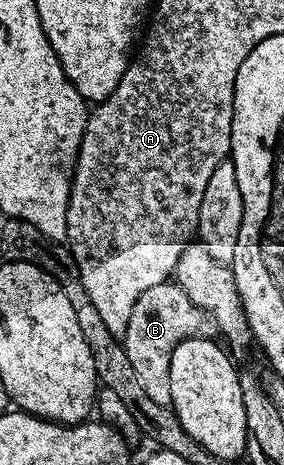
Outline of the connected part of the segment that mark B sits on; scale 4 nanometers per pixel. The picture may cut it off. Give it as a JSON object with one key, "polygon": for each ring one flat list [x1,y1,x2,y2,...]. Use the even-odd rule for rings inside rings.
{"polygon":[[177,281,161,282,156,284,156,288,148,288,148,292,136,300,132,320,128,320,124,335,126,355,148,400,170,406,170,361,172,352,176,352,176,344,189,338,214,338,217,334,218,325,214,323,212,315,202,306,192,304]]}

